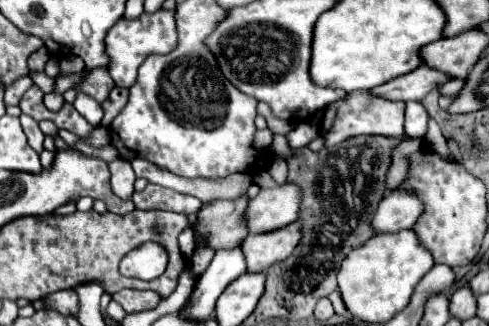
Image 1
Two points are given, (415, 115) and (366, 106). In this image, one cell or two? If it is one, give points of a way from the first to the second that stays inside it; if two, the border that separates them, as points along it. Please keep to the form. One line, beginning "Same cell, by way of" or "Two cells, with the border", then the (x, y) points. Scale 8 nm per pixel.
Two cells, with the border (405, 135), (404, 122), (406, 102)

